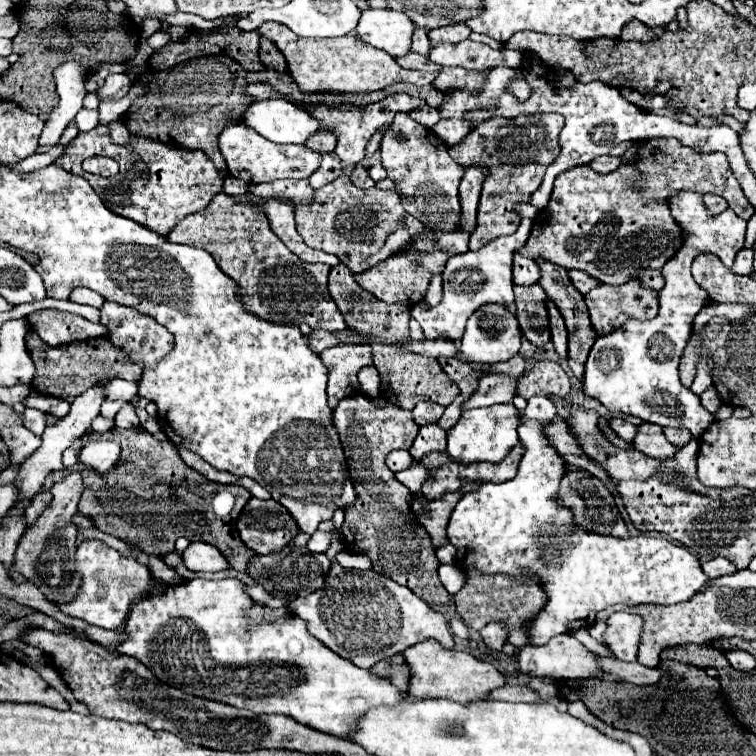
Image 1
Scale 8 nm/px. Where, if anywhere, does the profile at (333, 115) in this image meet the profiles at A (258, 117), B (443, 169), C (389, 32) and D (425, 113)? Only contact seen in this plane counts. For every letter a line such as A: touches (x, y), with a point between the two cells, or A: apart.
A: touches (315, 117)
B: touches (397, 113)
C: apart
D: touches (417, 107)

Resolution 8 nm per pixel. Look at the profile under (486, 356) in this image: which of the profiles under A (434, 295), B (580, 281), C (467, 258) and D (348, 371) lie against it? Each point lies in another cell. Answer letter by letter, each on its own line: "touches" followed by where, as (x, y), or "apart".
A: apart
B: apart
C: touches (474, 312)
D: apart

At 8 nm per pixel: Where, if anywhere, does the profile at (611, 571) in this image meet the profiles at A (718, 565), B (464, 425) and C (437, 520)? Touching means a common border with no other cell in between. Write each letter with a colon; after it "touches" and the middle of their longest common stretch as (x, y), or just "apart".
A: touches (702, 571)
B: touches (517, 428)
C: touches (454, 507)

